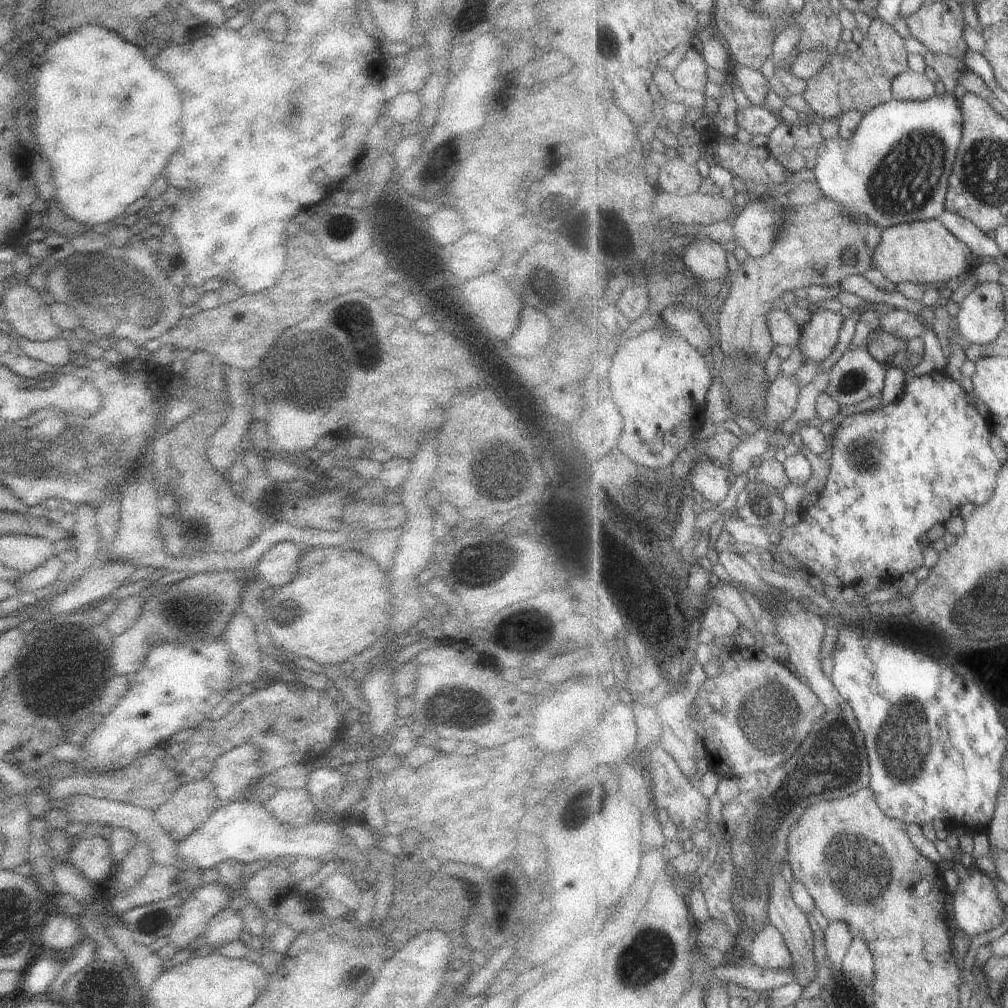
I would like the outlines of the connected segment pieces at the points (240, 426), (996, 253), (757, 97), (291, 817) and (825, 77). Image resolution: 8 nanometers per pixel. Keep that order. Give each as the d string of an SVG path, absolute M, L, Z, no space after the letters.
M230 367L227 373L227 388L229 391L231 401L231 412L224 425L216 432L207 445L207 458L212 464L212 467L220 475L228 475L230 470L236 466L236 460L240 457L236 450L240 445L242 439L248 438L248 430L250 424L253 422L253 402L252 392L250 392L251 384L260 384L255 372L246 371L245 369L238 369Z
M948 210L939 220L946 224L957 238L961 238L972 248L979 260L1003 259L1005 253L996 242L995 236L990 236L981 230L972 220L965 218L958 212Z
M734 63L732 81L739 81L743 92L754 105L768 107L766 97L772 91L770 80L760 70Z
M275 788L275 794L268 796L263 802L267 809L278 820L278 823L287 825L292 829L306 827L316 820L316 812L307 788L288 789Z
M872 18L868 34L859 49L845 54L835 53L811 79L804 96L820 120L838 120L848 110L868 114L877 106L894 100L894 82L910 71L906 39L882 18Z

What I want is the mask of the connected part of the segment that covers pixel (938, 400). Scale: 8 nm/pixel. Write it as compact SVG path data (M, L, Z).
M938 371L924 376L915 377L907 382L903 393L888 406L880 406L876 410L854 414L845 418L834 434L833 456L831 458L831 471L825 489L820 492L820 499L801 512L801 521L792 527L784 527L777 537L777 541L770 550L774 556L782 552L790 552L796 558L800 558L806 564L806 570L811 575L817 575L823 582L832 587L852 587L860 582L878 578L884 583L894 583L904 574L917 572L924 565L924 542L928 532L938 526L946 525L954 518L961 516L962 506L973 503L980 507L987 505L995 497L999 487L999 475L1005 466L1005 460L998 456L993 446L993 433L990 432L988 418L978 412L978 408L967 398L966 390L962 388L960 382L954 380L948 373Z

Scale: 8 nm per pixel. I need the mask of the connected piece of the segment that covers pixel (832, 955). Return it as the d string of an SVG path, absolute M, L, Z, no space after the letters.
M846 922L829 923L829 927L824 932L826 964L833 975L843 966L844 957L850 952L856 936L852 934L852 930Z

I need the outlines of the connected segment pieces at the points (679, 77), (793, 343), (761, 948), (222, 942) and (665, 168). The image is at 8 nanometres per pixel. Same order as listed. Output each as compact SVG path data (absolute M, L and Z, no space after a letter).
M699 43L690 46L683 61L678 65L674 71L674 77L677 84L683 89L694 91L698 89L707 93L707 86L712 86L708 81L706 70L708 64L704 54L699 48Z
M786 307L774 308L768 316L774 341L777 345L797 348L803 340L803 326L790 314Z
M771 923L756 936L750 957L751 962L768 970L788 970L795 961L783 931Z
M227 907L214 916L204 937L208 945L220 949L231 942L238 941L244 931L246 931L245 924L239 910L235 911Z
M677 156L659 166L661 188L672 194L688 196L701 190L705 178L698 166Z

